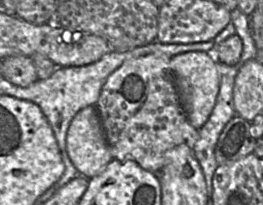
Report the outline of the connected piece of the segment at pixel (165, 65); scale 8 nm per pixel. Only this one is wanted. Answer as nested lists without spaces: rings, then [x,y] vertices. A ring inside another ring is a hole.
[[[148,54],[129,59],[107,78],[96,103],[105,137],[113,156],[135,161],[141,168],[161,171],[169,149],[185,144],[194,149],[199,130],[188,121],[170,68],[170,57]]]

